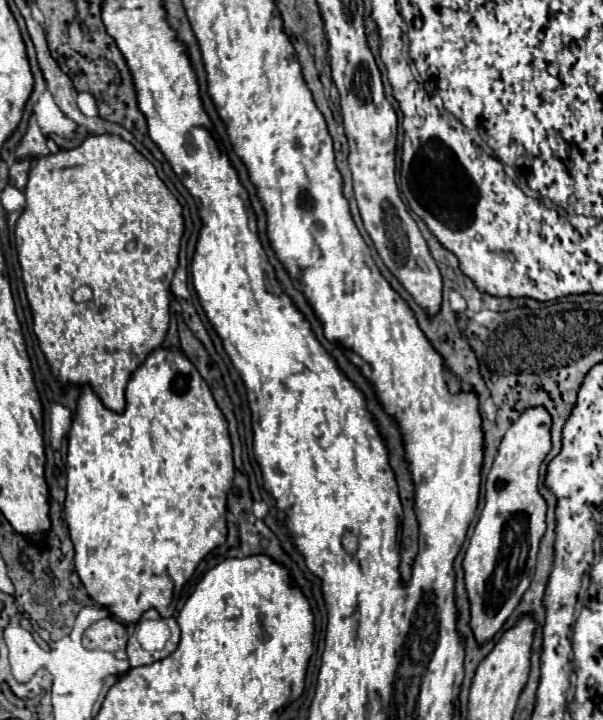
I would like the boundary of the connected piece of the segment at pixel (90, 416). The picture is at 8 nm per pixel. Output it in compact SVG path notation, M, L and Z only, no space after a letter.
M158 347L146 363L142 363L134 375L130 377L130 383L126 387L126 409L122 413L110 411L104 407L100 397L92 391L90 385L82 387L78 405L76 405L76 415L72 421L72 429L68 435L68 457L66 457L66 471L68 471L68 485L66 485L66 505L64 505L64 515L68 521L70 537L76 547L76 573L86 587L86 593L94 599L94 603L108 607L108 611L116 617L122 619L124 623L136 623L140 615L148 609L158 609L162 617L172 617L176 609L176 593L180 597L180 591L184 583L192 577L194 569L198 563L218 545L226 541L226 495L232 487L234 479L234 459L232 459L232 445L230 445L230 435L228 435L228 423L220 411L220 407L214 401L214 395L208 387L208 383L200 377L196 367L186 359L182 351L172 351Z

